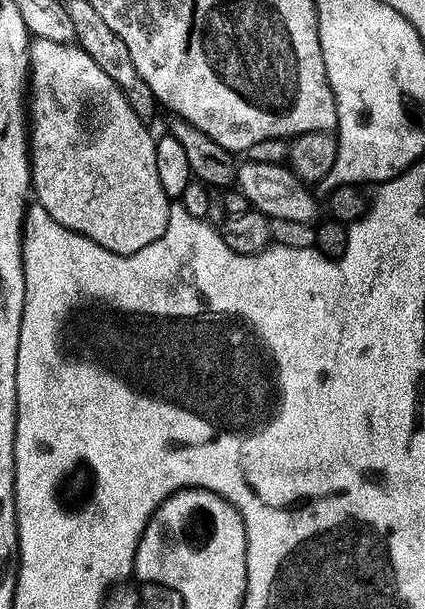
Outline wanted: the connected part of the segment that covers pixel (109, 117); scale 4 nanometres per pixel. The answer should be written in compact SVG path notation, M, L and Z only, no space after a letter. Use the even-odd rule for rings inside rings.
M33 39L28 45L27 87L30 89L26 96L26 115L30 121L30 163L32 165L30 188L34 193L35 203L41 204L46 210L46 214L50 214L50 218L54 218L54 222L66 226L71 232L77 232L90 238L90 242L119 256L133 256L135 252L142 250L142 246L150 246L150 242L162 238L168 225L170 198L158 178L155 157L157 137L148 133L149 125L140 120L138 114L134 114L130 102L126 102L122 90L118 90L118 86L110 78L110 74L106 74L106 70L102 70L102 66L98 66L98 62L94 62L94 58L90 58L90 54L86 54L79 46Z

